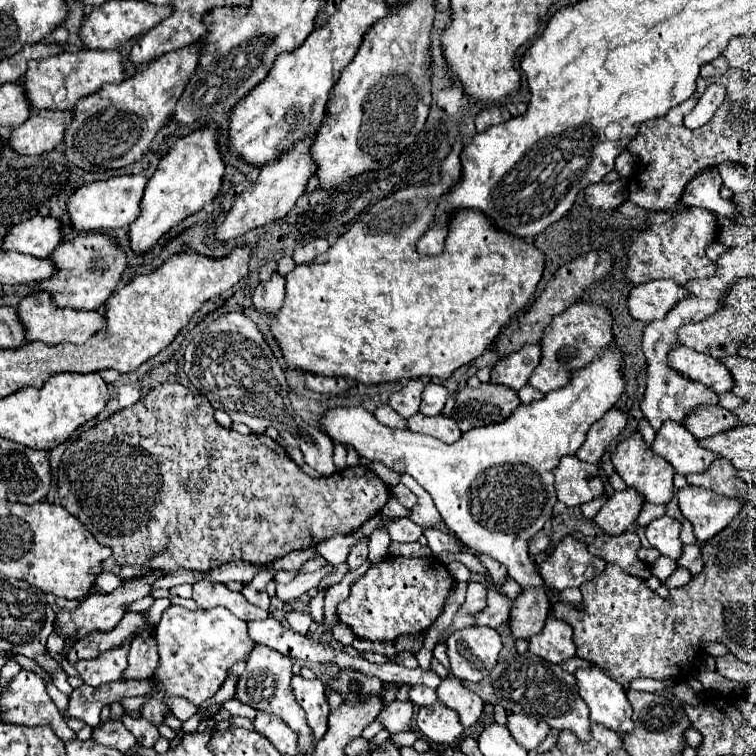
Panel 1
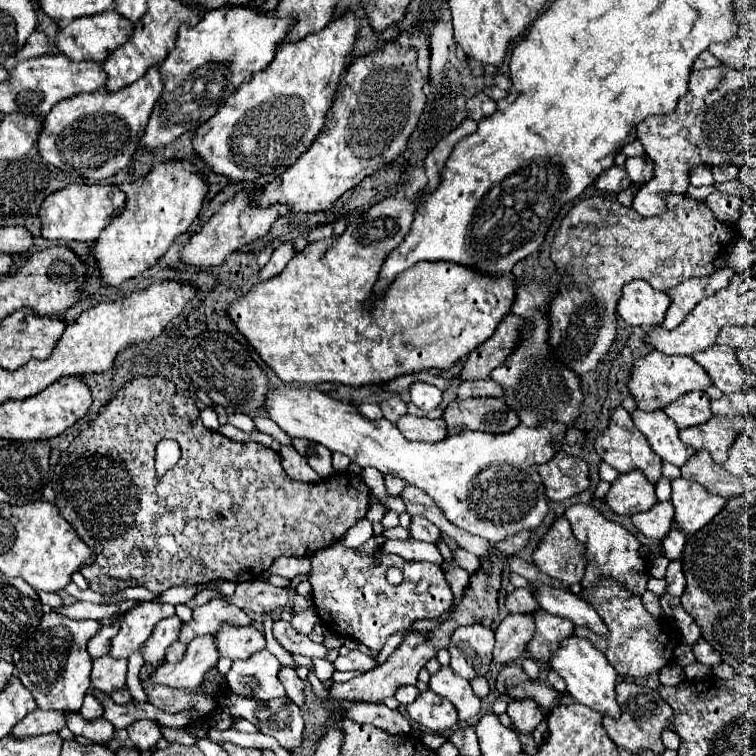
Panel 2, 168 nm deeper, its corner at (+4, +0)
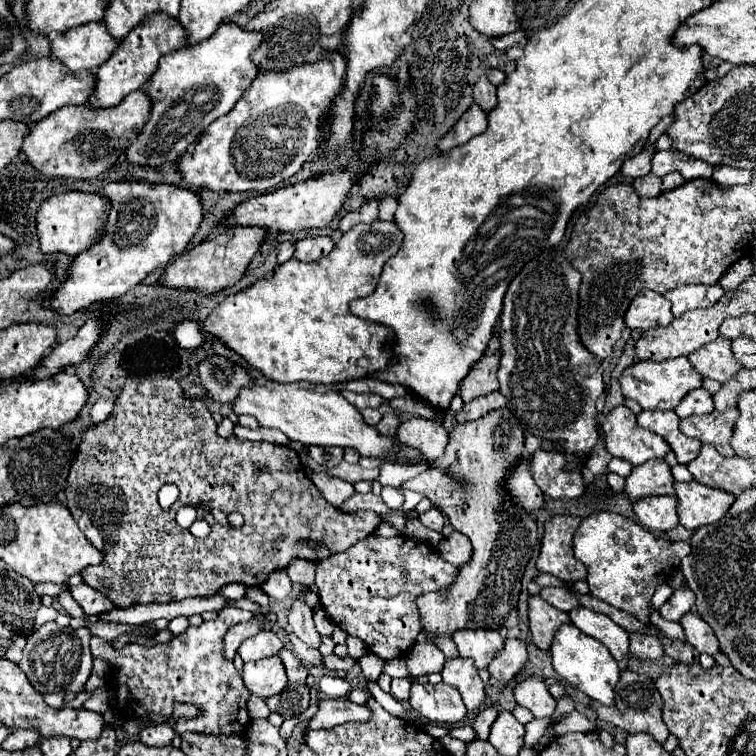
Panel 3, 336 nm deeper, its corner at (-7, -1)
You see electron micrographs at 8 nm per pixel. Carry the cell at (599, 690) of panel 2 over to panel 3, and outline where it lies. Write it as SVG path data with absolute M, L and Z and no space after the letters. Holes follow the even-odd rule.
M565 624L555 634L555 640L553 640L553 646L551 646L551 656L553 656L555 672L561 678L565 678L571 686L581 690L583 694L587 694L595 702L601 702L605 706L615 704L615 692L613 690L615 690L615 686L621 678L621 668L619 668L619 662L607 650L605 644L587 636L577 626Z

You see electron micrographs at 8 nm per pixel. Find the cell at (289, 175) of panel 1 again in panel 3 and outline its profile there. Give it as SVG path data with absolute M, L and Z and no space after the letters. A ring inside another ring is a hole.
M225 226L211 234L205 242L197 244L195 248L187 250L185 254L177 256L161 276L161 282L165 286L177 286L177 288L193 288L201 290L203 294L213 294L223 288L229 288L237 284L253 254L259 250L259 246L265 242L267 230L265 228L249 228L249 226Z

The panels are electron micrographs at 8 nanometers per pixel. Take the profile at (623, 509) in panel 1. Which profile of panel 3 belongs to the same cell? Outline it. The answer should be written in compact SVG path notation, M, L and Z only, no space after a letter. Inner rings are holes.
M647 460L645 464L631 470L625 478L625 494L631 502L637 502L647 496L671 496L673 478L671 468L665 460Z

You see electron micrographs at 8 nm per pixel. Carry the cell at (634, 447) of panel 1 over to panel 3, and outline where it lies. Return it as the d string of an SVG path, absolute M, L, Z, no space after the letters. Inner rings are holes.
M617 406L605 418L601 428L607 436L607 450L615 458L623 458L633 466L639 466L651 458L663 460L667 452L671 452L671 446L657 434L639 428L635 418L637 416L627 406Z

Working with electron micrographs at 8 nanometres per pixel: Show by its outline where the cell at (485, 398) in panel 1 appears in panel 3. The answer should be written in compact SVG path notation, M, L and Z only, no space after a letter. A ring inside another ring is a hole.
M507 408L491 410L479 420L457 424L449 434L449 442L441 460L437 458L432 462L431 468L402 484L403 489L418 492L429 498L431 504L437 506L449 518L451 526L463 532L473 544L471 560L459 570L455 586L451 586L447 594L419 594L415 600L421 614L423 632L427 634L429 642L433 642L435 638L453 638L457 630L465 628L501 630L517 626L517 600L521 592L521 576L537 542L537 526L531 514L523 514L523 510L515 508L507 500L507 494L503 492L503 478L513 468L513 464L521 456L525 456L523 442L525 436L517 418Z

